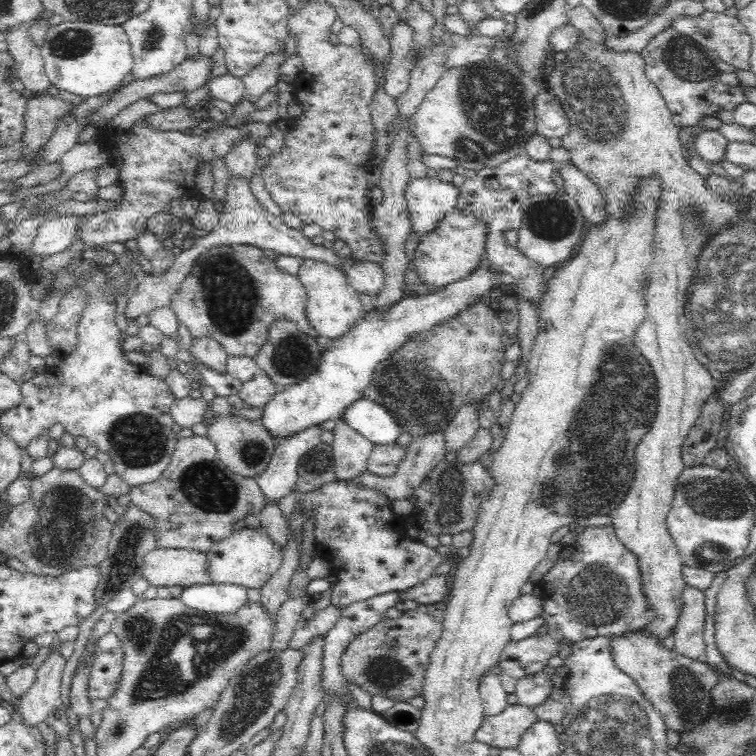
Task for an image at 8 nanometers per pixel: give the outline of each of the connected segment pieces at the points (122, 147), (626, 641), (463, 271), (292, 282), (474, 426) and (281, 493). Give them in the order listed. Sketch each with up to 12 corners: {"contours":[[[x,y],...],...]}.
{"contours":[[[143,120],[112,138],[119,203],[79,218],[87,250],[136,239],[148,220],[208,196],[250,121],[186,135]],[[643,629],[612,636],[617,667],[667,730],[712,714],[718,675]],[[454,207],[420,239],[413,267],[429,288],[478,269],[488,224]],[[214,246],[170,308],[194,339],[253,358],[275,320],[306,317],[276,253]],[[476,401],[460,404],[444,430],[446,452],[459,451],[479,429]],[[320,424],[277,440],[253,476],[266,500],[297,488],[301,458],[321,442]]]}

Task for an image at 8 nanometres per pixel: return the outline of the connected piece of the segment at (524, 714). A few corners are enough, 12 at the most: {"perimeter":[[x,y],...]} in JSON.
{"perimeter":[[508,705],[484,716],[474,740],[516,748],[536,720],[531,707]]}

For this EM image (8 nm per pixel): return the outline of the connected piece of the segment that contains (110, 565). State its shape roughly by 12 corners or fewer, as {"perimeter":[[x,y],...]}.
{"perimeter":[[131,503],[114,523],[97,606],[143,578],[154,519]]}

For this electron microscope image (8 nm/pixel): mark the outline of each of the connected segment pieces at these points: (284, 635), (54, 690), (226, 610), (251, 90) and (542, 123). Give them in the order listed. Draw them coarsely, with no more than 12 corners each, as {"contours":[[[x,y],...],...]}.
{"contours":[[[289,596],[278,608],[267,648],[282,652],[290,645],[310,598]],[[57,640],[18,698],[25,726],[37,726],[62,706],[67,660]],[[238,584],[186,587],[180,602],[208,614],[232,614],[247,604]],[[286,50],[268,56],[240,80],[248,101],[258,98],[281,79]],[[541,89],[534,101],[536,131],[562,138],[570,131],[560,101]]]}

